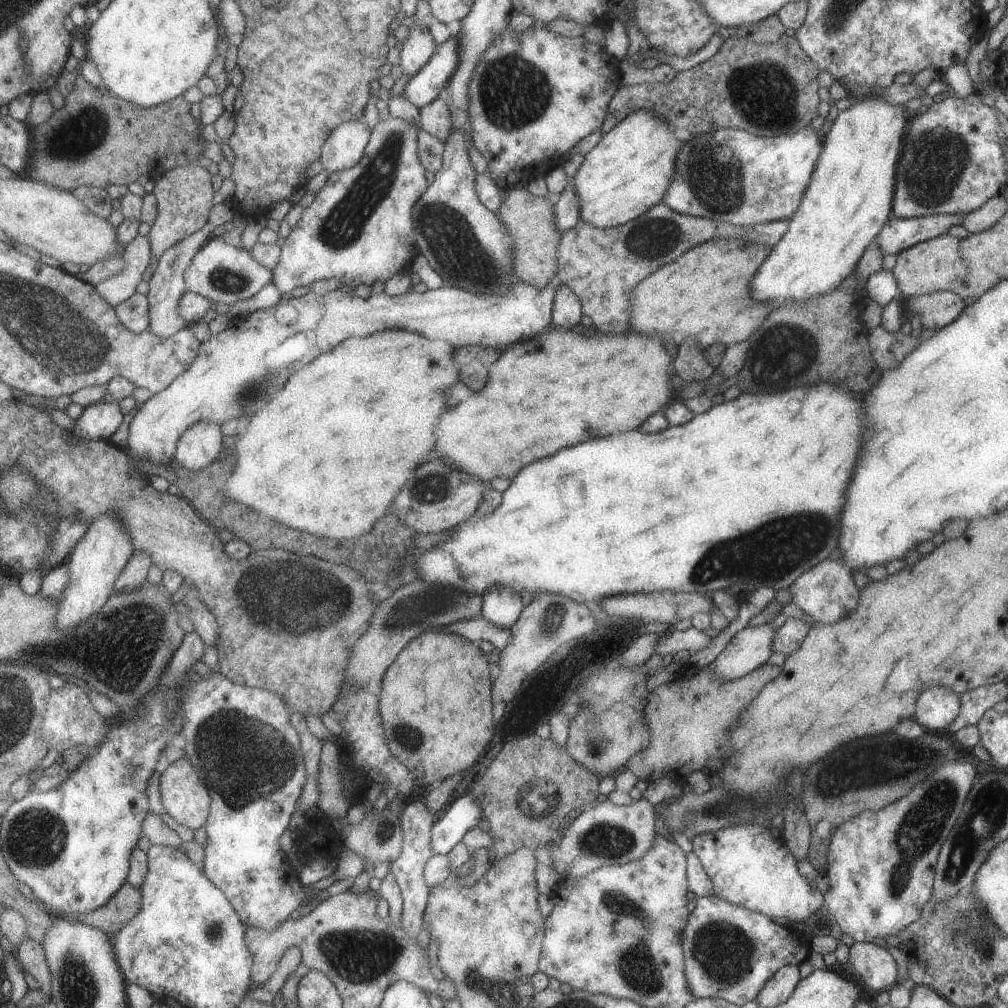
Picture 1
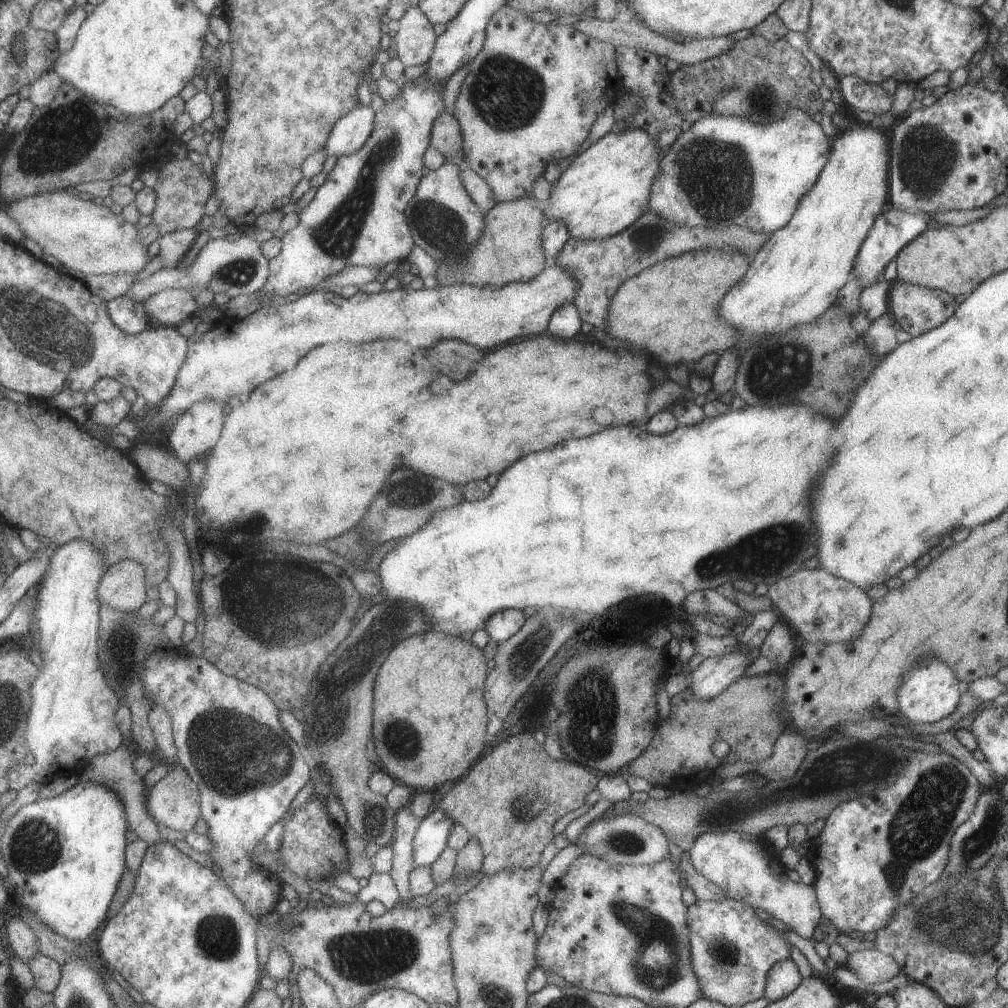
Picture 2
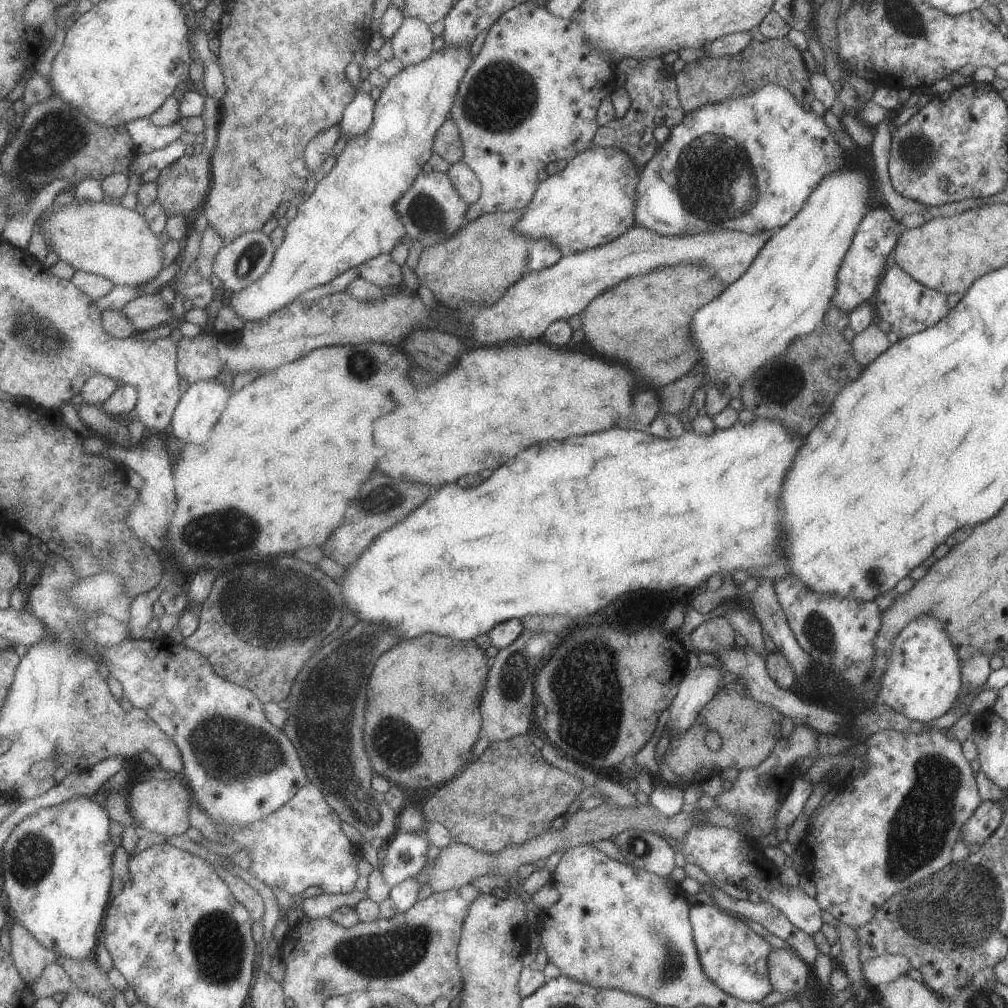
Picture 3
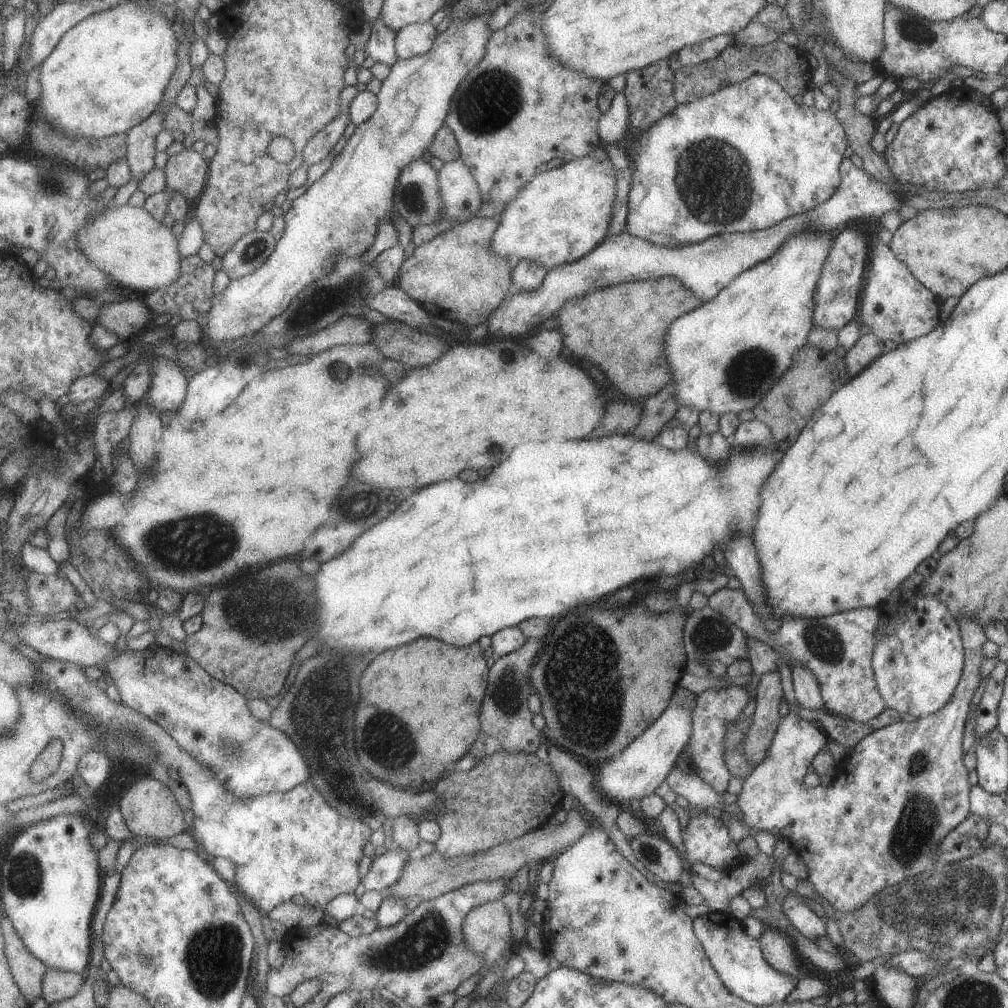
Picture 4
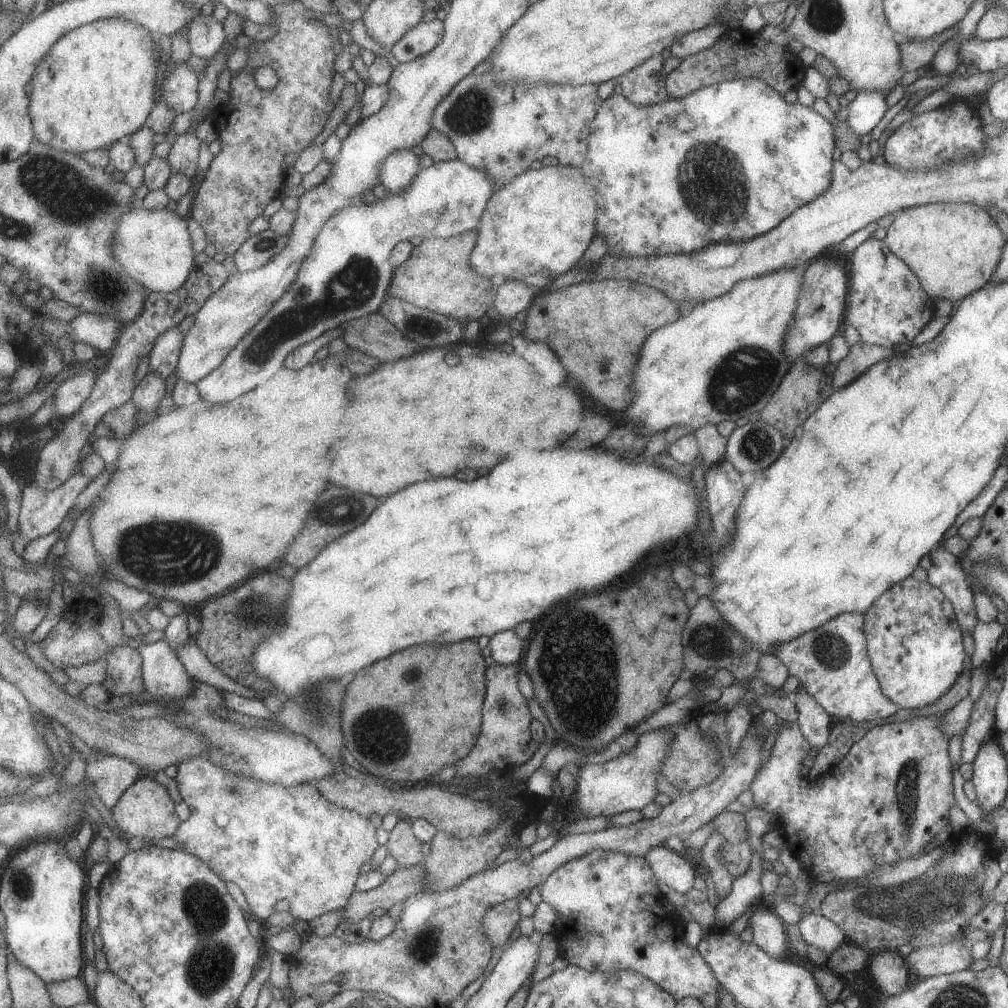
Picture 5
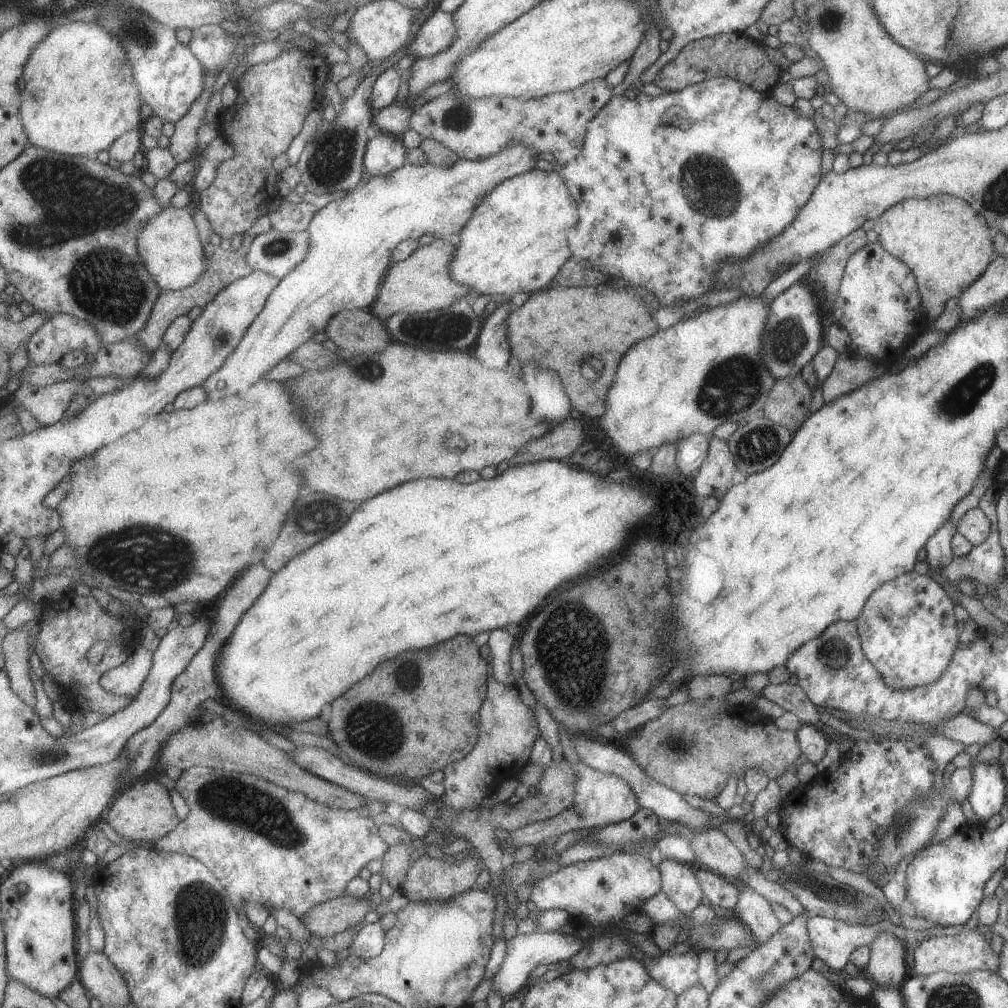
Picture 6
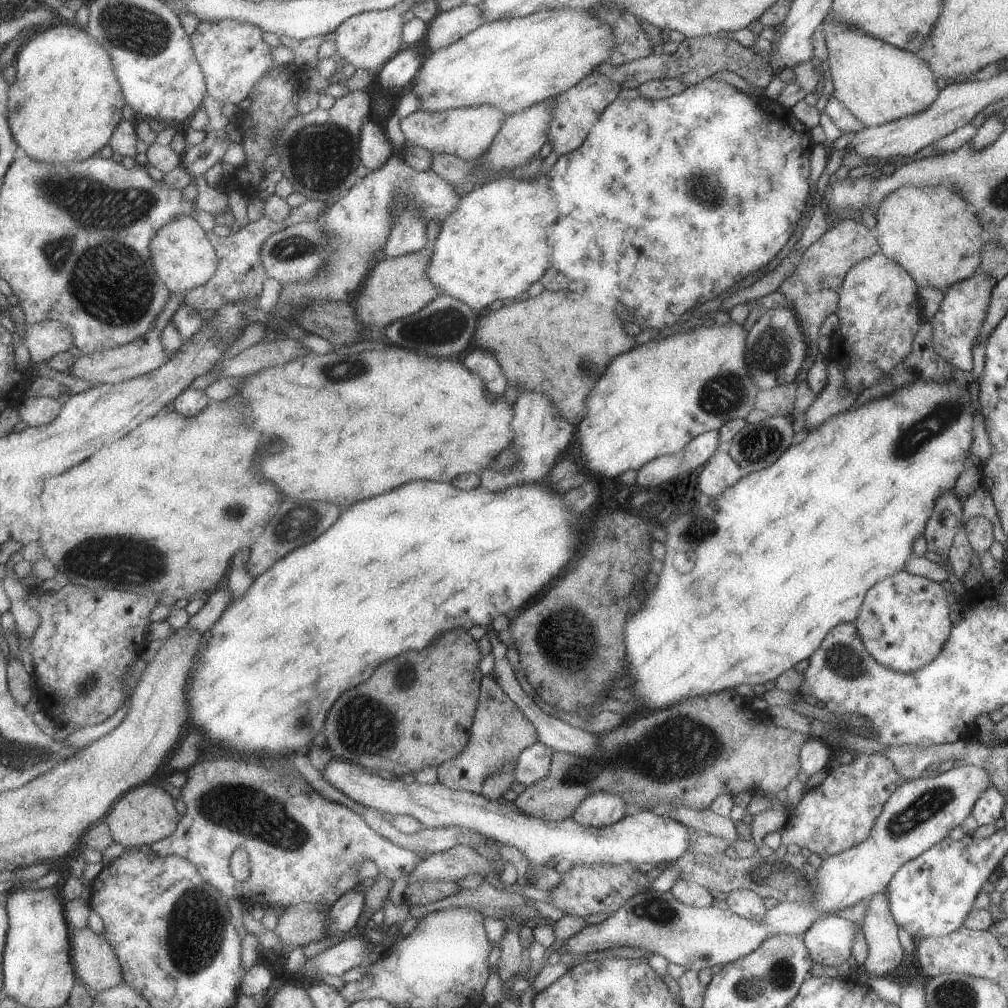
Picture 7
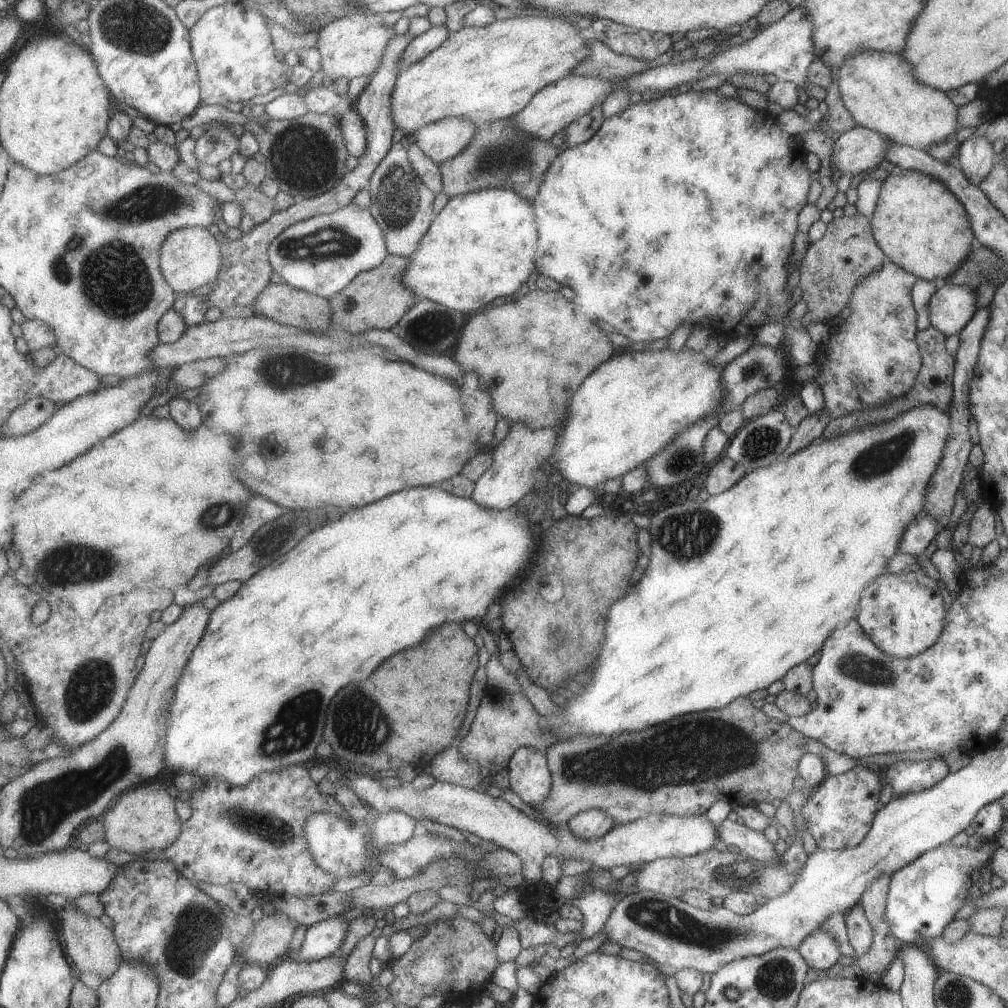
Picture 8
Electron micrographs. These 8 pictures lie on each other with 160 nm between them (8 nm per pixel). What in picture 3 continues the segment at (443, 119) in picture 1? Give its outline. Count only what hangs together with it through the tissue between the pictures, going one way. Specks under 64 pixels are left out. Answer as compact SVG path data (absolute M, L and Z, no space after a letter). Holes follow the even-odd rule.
M449 117L440 127L435 137L434 152L440 154L451 166L463 162L464 142L455 119Z

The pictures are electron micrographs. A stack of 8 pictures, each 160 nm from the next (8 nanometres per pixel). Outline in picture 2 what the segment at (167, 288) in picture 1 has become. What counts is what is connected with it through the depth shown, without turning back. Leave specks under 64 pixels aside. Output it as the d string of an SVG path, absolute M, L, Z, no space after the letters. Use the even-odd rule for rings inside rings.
M199 225L196 227L166 234L157 240L160 244L159 256L163 262L163 268L176 269L182 266L187 252L197 242L202 232Z

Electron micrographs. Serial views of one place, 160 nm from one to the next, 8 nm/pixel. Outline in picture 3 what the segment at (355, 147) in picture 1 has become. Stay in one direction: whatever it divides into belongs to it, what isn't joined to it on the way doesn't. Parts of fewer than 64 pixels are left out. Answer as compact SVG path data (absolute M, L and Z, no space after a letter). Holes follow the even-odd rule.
M359 91L356 99L346 108L340 122L347 142L365 134L373 126L375 109L376 100L373 100L373 96Z

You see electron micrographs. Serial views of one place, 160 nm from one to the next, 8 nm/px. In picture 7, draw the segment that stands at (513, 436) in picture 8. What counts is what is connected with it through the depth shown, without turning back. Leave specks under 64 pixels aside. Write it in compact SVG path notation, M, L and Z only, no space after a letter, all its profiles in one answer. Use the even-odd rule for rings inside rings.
M535 390L523 392L519 396L519 402L515 404L515 412L517 412L517 416L515 416L513 426L516 428L516 435L513 448L518 454L518 460L514 468L511 471L503 471L493 467L483 470L482 474L478 474L479 486L483 485L491 492L501 492L518 484L543 480L550 471L557 454L563 449L567 449L567 446L571 446L574 442L575 426L566 418L558 415L555 405L545 394L535 392Z

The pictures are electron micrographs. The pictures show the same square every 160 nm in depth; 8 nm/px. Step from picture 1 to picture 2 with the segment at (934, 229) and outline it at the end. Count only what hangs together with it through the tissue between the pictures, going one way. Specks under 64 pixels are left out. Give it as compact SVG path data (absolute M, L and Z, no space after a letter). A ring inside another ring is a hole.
M893 208L875 218L874 223L871 225L871 230L866 234L861 243L854 262L853 272L860 280L862 288L873 281L881 279L883 268L885 268L889 260L893 260L893 256L896 256L898 250L901 250L916 236L929 230L929 220L929 215L926 212L919 211L911 214Z

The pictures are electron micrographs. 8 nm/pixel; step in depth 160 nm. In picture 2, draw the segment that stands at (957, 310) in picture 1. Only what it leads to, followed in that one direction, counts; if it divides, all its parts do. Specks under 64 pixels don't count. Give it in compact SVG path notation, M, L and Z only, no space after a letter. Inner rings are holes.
M895 279L890 284L888 294L888 310L894 322L899 324L899 328L908 332L912 337L923 334L942 322L945 322L956 312L957 303L954 296L941 289L928 289L919 285L902 283Z

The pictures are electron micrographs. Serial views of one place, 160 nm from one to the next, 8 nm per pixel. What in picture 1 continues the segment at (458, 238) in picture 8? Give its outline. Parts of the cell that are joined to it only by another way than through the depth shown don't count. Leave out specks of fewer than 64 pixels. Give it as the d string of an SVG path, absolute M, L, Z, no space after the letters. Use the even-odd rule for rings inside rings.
M637 109L614 124L601 135L599 142L583 155L583 162L575 176L571 178L580 200L580 219L597 228L611 228L633 220L648 208L661 203L667 187L671 184L674 160L682 144L683 142L675 138L673 128L666 120L649 109Z

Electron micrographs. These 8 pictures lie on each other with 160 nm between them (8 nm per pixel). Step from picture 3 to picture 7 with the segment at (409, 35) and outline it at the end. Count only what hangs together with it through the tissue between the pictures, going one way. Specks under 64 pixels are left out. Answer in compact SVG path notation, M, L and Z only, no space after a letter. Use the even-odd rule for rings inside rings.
M461 5L448 11L441 10L429 24L427 44L431 52L437 52L459 42L483 23L482 12L475 5Z

